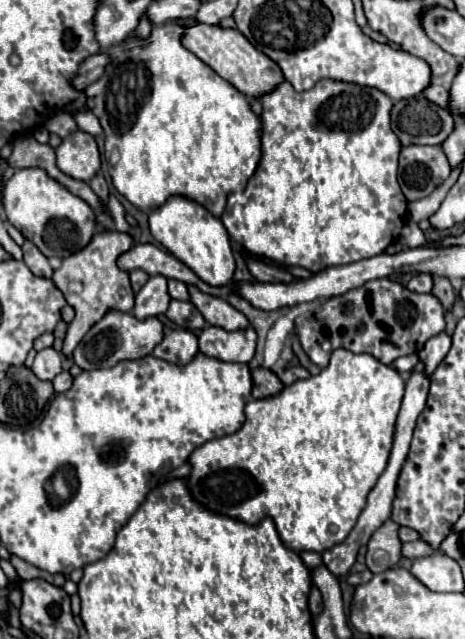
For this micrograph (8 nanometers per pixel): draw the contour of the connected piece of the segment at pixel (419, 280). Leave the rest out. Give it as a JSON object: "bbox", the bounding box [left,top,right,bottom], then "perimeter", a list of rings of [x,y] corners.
{"bbox":[407,273,433,293],"perimeter":[[[417,273],[413,275],[413,279],[407,283],[407,287],[415,293],[431,293],[431,287],[433,287],[433,281],[431,281],[431,275],[429,273]]]}

